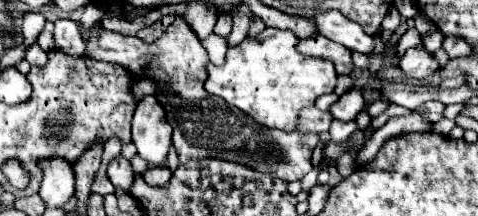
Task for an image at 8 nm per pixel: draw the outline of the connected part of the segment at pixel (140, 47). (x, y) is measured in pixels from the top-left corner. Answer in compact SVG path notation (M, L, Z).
M177 18L153 44L141 42L133 36L117 36L99 26L93 26L85 54L93 60L119 64L131 74L151 78L161 86L157 88L155 98L163 104L169 118L167 122L173 126L173 146L181 164L187 164L187 160L219 158L245 164L257 172L277 174L285 182L301 180L312 169L313 148L319 142L317 134L301 130L289 134L265 128L245 112L231 110L225 100L205 92L203 84L207 80L209 58L201 40L193 34L183 18Z

